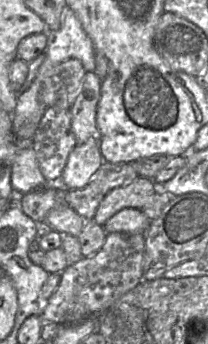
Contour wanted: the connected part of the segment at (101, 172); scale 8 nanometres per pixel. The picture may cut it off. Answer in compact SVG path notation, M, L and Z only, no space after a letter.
M104 161L85 187L65 191L66 202L84 219L93 220L101 201L111 190L127 186L137 178L131 163Z

